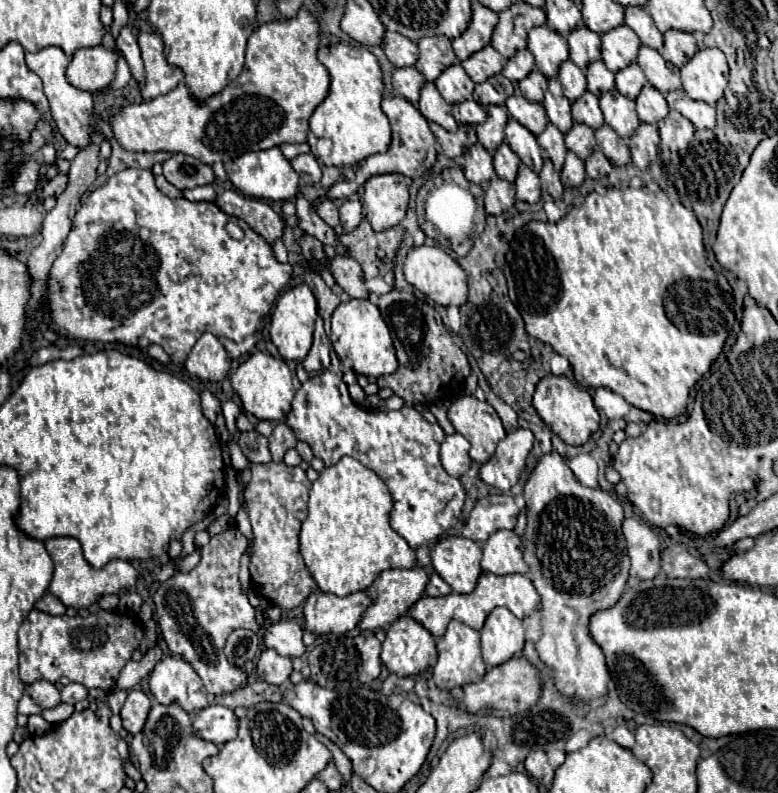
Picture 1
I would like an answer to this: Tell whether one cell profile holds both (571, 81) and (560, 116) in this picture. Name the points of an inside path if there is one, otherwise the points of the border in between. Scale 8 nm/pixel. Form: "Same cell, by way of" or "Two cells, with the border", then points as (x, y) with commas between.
Two cells, with the border (556, 77), (558, 79), (558, 82), (560, 82), (560, 84), (562, 85), (564, 96), (568, 98), (568, 100), (570, 100), (571, 103)

